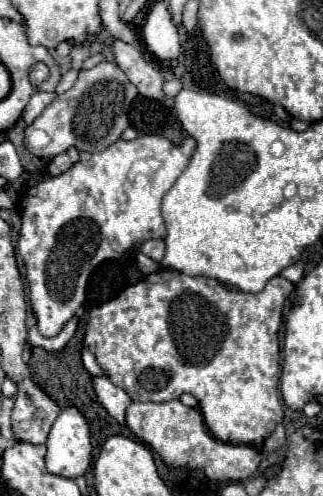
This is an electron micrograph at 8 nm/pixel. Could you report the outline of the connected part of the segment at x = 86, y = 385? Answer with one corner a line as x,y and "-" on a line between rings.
79,328
79,332
69,340
69,344
63,350
59,350
59,352
47,352
43,348
33,348
31,350
29,368
31,368
31,380
51,400
55,400
59,406
75,406
87,418
91,434
93,434
93,438
97,438
97,440
93,440
93,456
97,456
101,444
105,442
103,438
109,438
111,434
123,434
123,426
115,418
111,418
107,414
107,410
95,400
93,378
83,368
83,362
81,362
81,342
83,342
83,328

